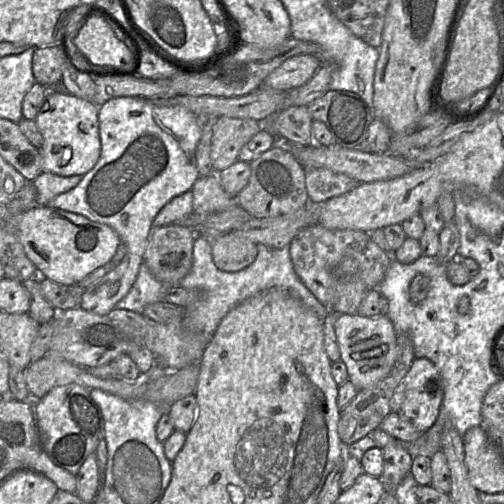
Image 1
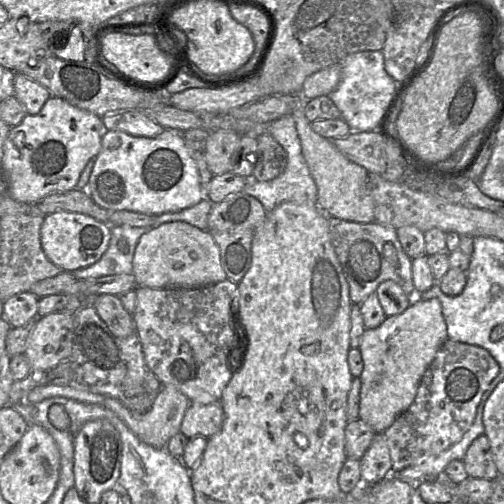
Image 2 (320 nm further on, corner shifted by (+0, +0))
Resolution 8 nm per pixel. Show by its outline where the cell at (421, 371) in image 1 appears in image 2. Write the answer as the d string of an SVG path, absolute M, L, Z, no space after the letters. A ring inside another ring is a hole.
M447 339L425 371L413 403L383 432L390 453L391 474L419 465L459 442L475 419L483 393L498 373L499 365L486 349Z

